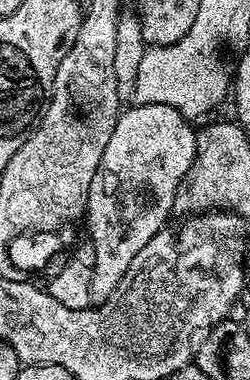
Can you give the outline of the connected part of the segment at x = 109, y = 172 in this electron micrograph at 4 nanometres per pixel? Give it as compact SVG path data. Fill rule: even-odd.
M162 103L135 104L133 108L124 109L109 137L99 168L95 170L95 178L91 178L91 190L87 205L87 221L89 220L89 236L95 254L93 276L89 280L89 302L97 307L107 302L115 288L122 281L127 267L143 246L160 232L171 216L174 198L181 187L197 153L197 133L192 123L182 118L177 110Z

